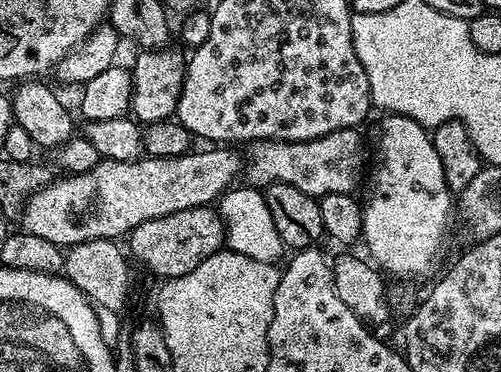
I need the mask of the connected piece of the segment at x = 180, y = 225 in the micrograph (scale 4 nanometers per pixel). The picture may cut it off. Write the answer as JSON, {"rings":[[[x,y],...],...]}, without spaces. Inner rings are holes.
{"rings":[[[215,207],[191,208],[166,214],[162,218],[150,218],[133,228],[126,237],[127,251],[131,259],[159,278],[171,278],[190,274],[206,258],[225,247],[224,222]]]}

